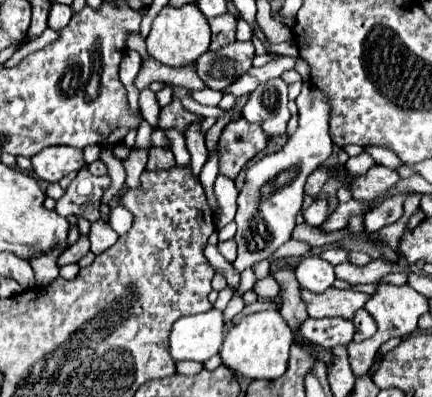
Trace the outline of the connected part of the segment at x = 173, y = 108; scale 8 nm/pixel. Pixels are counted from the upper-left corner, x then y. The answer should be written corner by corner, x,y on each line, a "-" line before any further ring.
172,100
166,108
160,110
158,128
162,128
162,130
166,130
166,128
178,128
180,132
184,132
184,126
190,124
190,122
194,122
194,118
201,122
204,119
200,115
194,116
194,114
190,114
188,110
184,110
178,100

